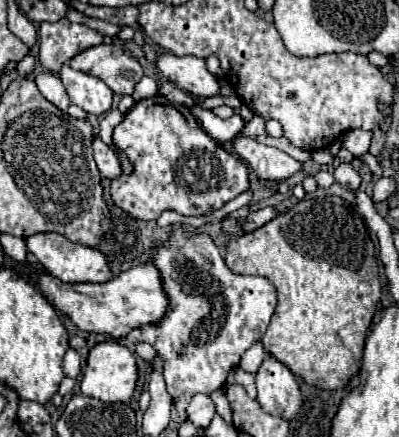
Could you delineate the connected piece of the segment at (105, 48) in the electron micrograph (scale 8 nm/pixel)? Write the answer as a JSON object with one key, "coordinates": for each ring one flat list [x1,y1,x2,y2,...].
{"coordinates":[[102,43,102,45,90,47,90,49,82,51,82,53,78,53,78,55,70,61,70,67,102,79,114,93,118,93,118,95,122,95,122,97,124,97,124,95,132,95,136,83,142,79,142,65,138,63,138,59,134,59,130,53,126,53,120,45,104,45,104,43]]}

